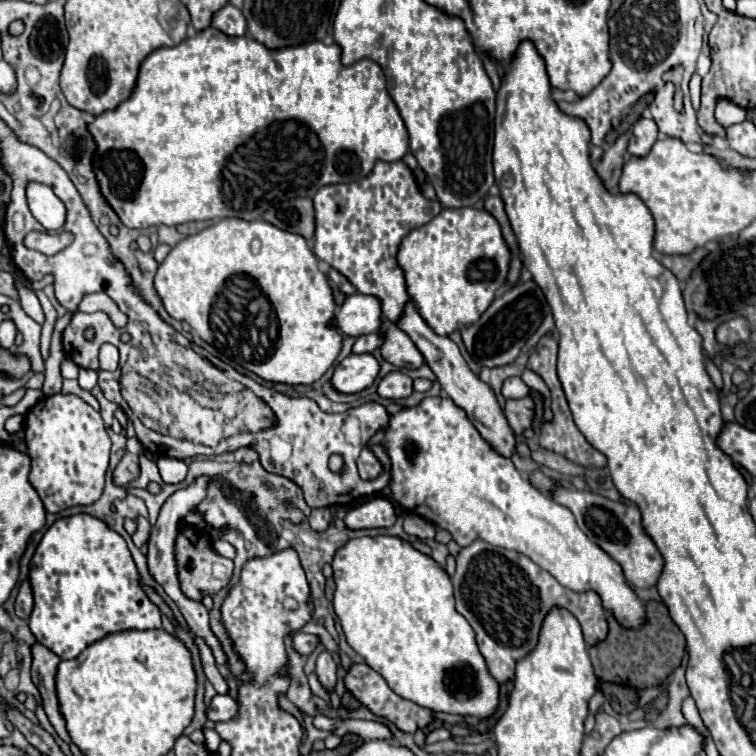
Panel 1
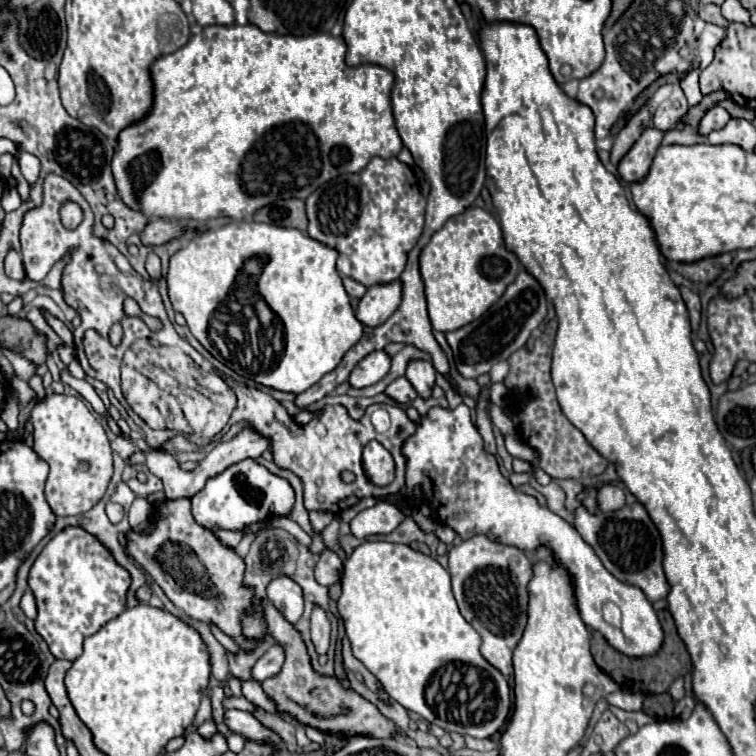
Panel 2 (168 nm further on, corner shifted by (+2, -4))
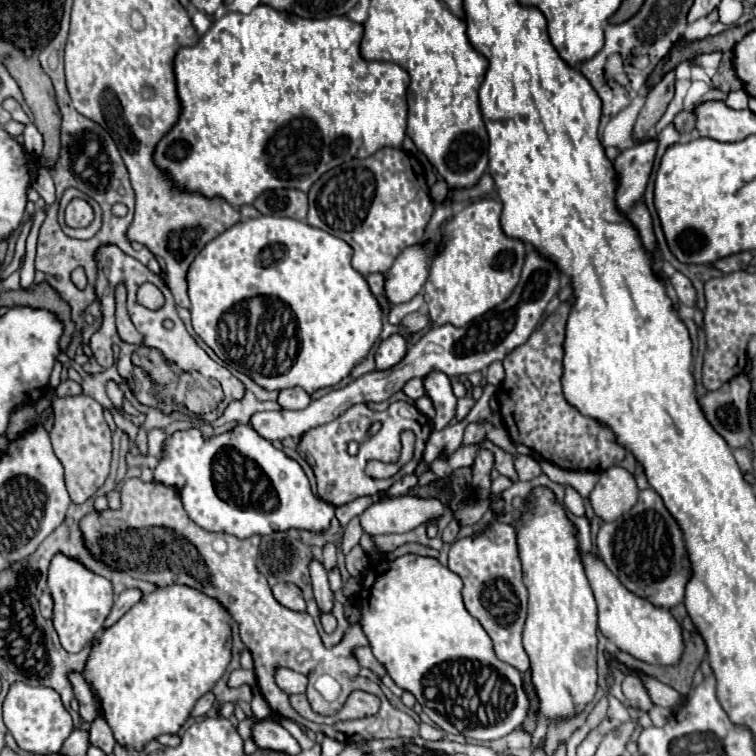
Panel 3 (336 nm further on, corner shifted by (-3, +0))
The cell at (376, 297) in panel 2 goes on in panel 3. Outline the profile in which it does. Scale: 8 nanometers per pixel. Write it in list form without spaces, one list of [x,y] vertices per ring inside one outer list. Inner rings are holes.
[[[414,244],[396,258],[394,266],[384,274],[384,296],[390,304],[410,302],[416,294],[422,292],[432,254],[434,244]]]

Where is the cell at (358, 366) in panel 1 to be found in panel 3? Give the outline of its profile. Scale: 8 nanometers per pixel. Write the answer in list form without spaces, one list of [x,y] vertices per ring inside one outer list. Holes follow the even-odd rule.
[[[392,334],[388,340],[384,340],[376,354],[374,354],[374,362],[376,362],[376,370],[388,370],[392,366],[396,366],[404,354],[406,354],[406,340],[400,334]]]

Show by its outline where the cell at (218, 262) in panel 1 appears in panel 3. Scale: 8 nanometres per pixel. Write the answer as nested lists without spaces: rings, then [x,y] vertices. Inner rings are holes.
[[[258,216],[258,218],[240,220],[238,224],[234,224],[234,228],[228,228],[226,232],[222,232],[222,236],[216,236],[214,240],[210,240],[210,244],[206,244],[202,252],[198,252],[198,256],[194,258],[194,264],[190,264],[186,282],[188,282],[188,296],[192,302],[190,312],[192,312],[194,332],[216,352],[220,360],[224,360],[230,368],[250,376],[256,384],[260,384],[266,390],[282,390],[282,388],[300,386],[308,394],[312,394],[320,388],[336,386],[370,352],[374,340],[380,336],[380,330],[382,330],[382,310],[376,298],[372,296],[364,276],[350,266],[350,258],[352,258],[352,248],[344,240],[320,228],[314,228],[306,222],[300,222],[294,218],[274,218],[274,216]]]

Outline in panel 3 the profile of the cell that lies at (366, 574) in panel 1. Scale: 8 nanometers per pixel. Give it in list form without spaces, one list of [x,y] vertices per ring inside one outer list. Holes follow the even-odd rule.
[[[404,554],[394,560],[380,560],[372,566],[378,574],[368,590],[368,608],[360,608],[360,626],[372,654],[390,674],[396,686],[410,692],[430,720],[448,734],[462,734],[474,740],[496,740],[516,728],[528,712],[528,698],[522,690],[522,674],[494,656],[492,640],[482,624],[462,602],[462,580],[436,558]]]

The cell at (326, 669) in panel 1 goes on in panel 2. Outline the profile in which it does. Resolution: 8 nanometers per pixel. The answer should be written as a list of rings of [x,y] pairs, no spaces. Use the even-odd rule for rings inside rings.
[[[313,606],[313,612],[311,612],[311,638],[313,638],[313,644],[317,648],[317,652],[325,654],[327,648],[329,648],[329,618],[327,618],[327,612],[321,608],[321,606]]]

